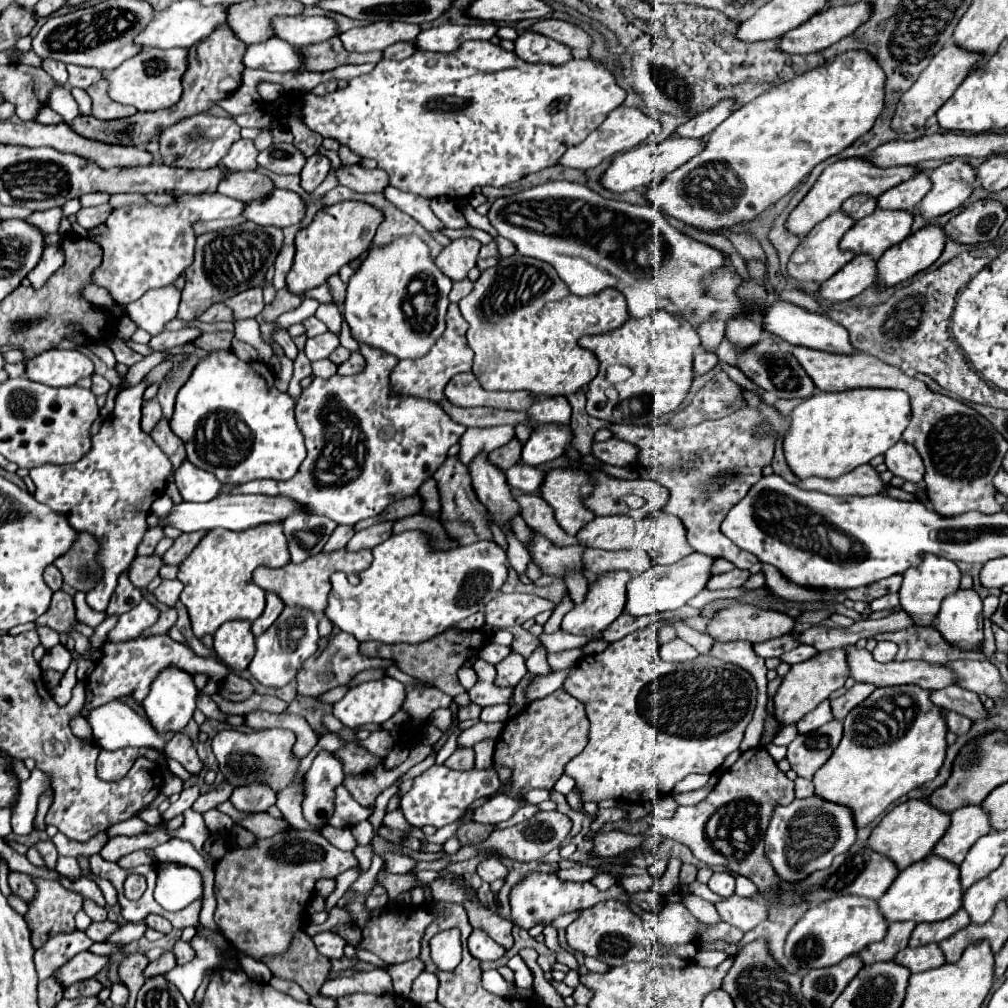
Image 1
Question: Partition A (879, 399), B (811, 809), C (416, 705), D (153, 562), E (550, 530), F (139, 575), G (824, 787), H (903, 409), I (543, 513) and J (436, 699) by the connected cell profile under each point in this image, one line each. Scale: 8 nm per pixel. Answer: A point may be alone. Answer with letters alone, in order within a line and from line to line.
A H
B
C J
D F
E I
G

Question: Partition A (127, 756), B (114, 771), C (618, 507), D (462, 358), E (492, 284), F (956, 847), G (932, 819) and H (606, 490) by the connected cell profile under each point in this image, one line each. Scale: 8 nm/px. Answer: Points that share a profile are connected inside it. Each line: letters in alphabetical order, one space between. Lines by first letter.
A B
C H
D
E
F
G

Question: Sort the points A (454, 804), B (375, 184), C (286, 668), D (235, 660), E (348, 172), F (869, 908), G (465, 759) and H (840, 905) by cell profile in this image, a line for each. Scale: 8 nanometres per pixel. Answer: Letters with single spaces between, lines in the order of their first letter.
A
B E
C
D
F H
G

